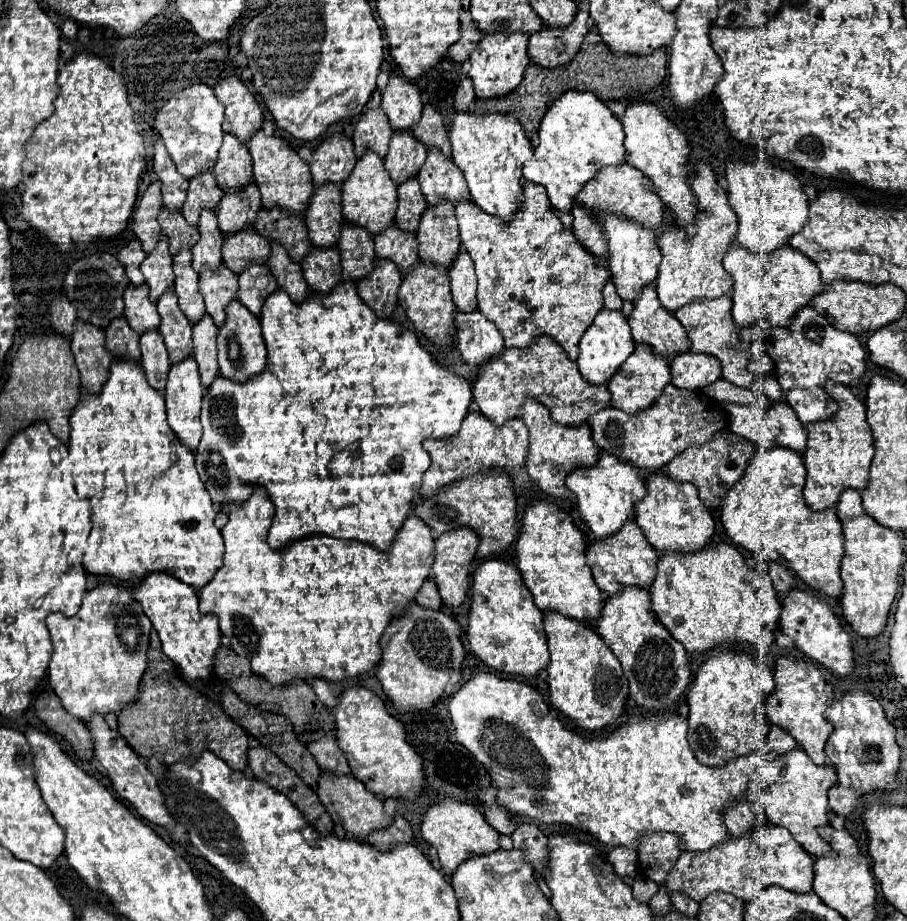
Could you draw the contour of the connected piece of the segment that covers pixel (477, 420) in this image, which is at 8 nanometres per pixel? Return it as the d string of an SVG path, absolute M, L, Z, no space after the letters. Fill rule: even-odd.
M469 411L457 435L447 439L425 439L423 447L431 455L431 467L423 475L423 485L419 493L433 495L451 481L475 475L479 471L489 471L493 467L503 469L505 473L517 473L519 467L525 463L527 427L519 417L505 421L505 425L495 425L483 413Z

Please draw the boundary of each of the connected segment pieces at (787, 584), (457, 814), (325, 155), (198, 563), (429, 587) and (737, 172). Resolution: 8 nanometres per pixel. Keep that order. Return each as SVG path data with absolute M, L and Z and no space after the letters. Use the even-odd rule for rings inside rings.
M771 562L768 564L769 575L773 579L773 587L777 593L787 593L791 587L793 587L793 577L789 573L789 569L786 569L784 566Z
M445 797L427 807L421 819L421 837L437 849L441 867L447 875L451 875L457 869L457 865L469 859L471 855L499 849L499 843L497 843L499 833L485 821L485 817L473 805L461 803L453 797Z
M333 133L313 149L313 183L341 183L353 171L355 163L357 157L353 153L353 141L341 133Z
M119 357L117 361L111 363L109 367L109 379L107 383L101 387L99 393L87 393L87 391L81 391L81 397L79 397L79 403L75 405L73 413L71 413L71 419L69 419L69 425L71 425L71 437L69 437L69 465L71 465L71 475L75 477L75 489L81 497L87 497L91 499L91 521L93 521L93 529L91 529L91 535L89 535L89 545L87 545L87 551L83 555L83 567L85 571L89 573L95 573L95 575L113 575L115 579L119 581L127 581L131 577L145 577L147 573L151 571L165 571L165 573L171 573L173 577L181 579L183 583L187 585L193 585L193 587L203 587L215 573L217 567L221 567L221 557L223 557L223 537L221 537L221 531L215 527L215 517L217 517L217 511L213 507L213 501L209 497L209 491L205 487L205 483L199 479L197 471L195 471L195 463L193 463L193 451L189 451L189 447L185 447L177 435L173 433L173 429L167 425L167 413L165 413L165 399L161 395L161 391L157 393L157 389L153 389L149 383L147 383L147 377L143 373L143 367L135 361L131 361L129 357Z
M425 579L425 583L421 585L421 589L415 597L415 603L423 605L423 607L429 607L429 609L441 609L443 601L439 597L439 589L437 589L433 579Z
M735 161L725 167L729 205L737 213L739 229L737 241L757 255L771 253L773 249L787 245L789 237L797 233L807 221L807 195L801 181L787 169L771 163L745 163Z

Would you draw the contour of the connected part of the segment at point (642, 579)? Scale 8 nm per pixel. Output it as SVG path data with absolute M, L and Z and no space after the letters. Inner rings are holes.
M631 519L627 521L619 531L615 531L613 535L605 537L605 539L597 539L593 543L587 545L585 551L585 559L587 565L593 571L595 583L599 585L601 591L605 591L607 595L617 593L619 589L627 587L627 585L635 585L635 587L647 587L651 585L653 577L655 577L655 561L657 561L657 549L651 547L651 543L645 539L643 531L639 529L639 525Z

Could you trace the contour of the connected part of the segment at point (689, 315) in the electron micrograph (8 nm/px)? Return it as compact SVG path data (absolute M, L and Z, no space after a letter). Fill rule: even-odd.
M721 295L717 299L699 299L683 305L675 311L675 317L685 327L691 339L691 351L715 355L723 365L723 379L737 387L749 387L753 383L753 375L747 371L747 353L741 349L741 339L737 333L737 325L731 317L731 297Z

